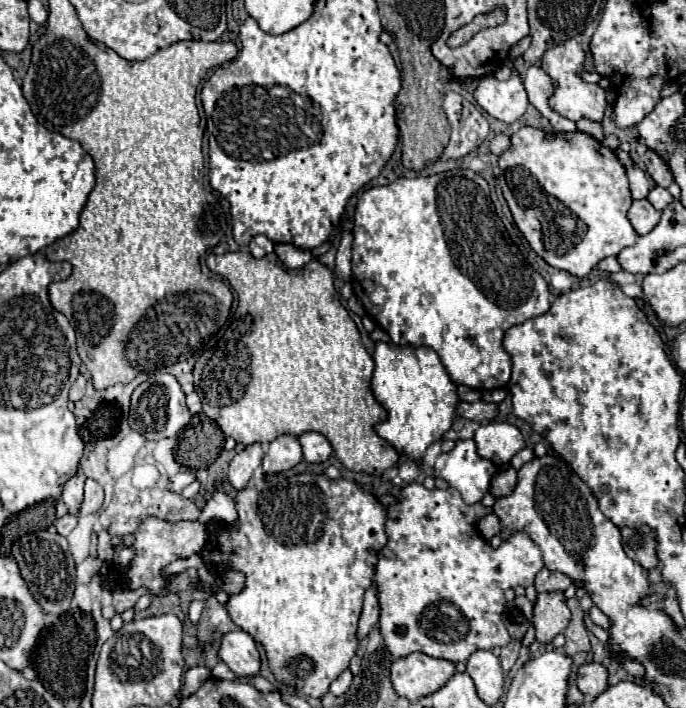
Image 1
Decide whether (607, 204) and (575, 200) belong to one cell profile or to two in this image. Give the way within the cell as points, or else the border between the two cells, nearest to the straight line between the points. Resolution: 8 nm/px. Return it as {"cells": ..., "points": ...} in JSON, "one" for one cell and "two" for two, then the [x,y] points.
{"cells":"one","points":[[589,197]]}

